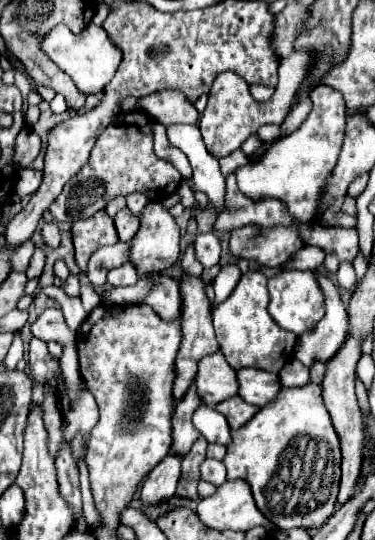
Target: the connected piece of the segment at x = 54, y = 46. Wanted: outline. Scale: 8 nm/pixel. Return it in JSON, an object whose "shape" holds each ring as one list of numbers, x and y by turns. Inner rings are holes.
{"shape":[[95,24,85,26,85,30,81,30,79,34,73,34,67,26,55,26,53,30,49,30,49,34,45,34,41,38,41,50,45,50,45,54,65,74,69,74,69,78,73,78,75,86,79,90,83,90,85,96,101,92,109,84,109,80,113,78,113,74,121,62,121,52,113,46,113,42,105,34,105,30]]}

